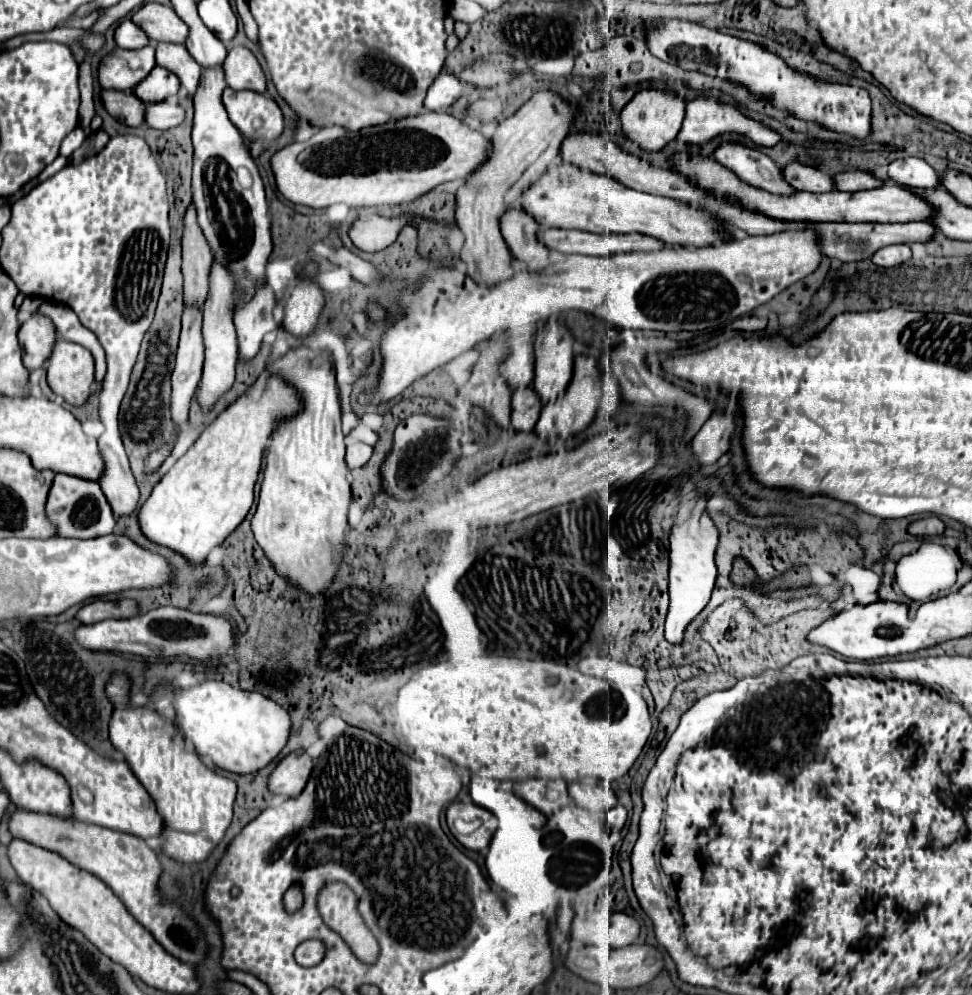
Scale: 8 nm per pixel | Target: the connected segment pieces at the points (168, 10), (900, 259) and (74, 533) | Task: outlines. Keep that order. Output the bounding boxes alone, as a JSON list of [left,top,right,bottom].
[[132,3,188,45],[872,243,912,267],[48,473,116,539]]

